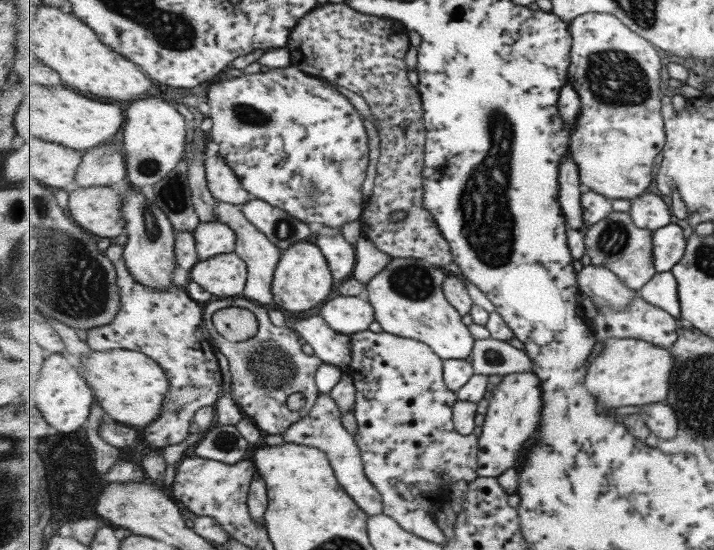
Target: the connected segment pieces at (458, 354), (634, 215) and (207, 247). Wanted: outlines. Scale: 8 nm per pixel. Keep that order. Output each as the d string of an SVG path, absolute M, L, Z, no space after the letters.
M393 257L391 266L379 272L366 286L376 321L384 332L425 342L444 361L469 358L476 340L467 324L463 324L462 314L446 297L444 282L449 275L444 268L423 260Z
M643 193L631 202L629 214L635 226L653 232L668 226L673 222L672 211L667 202L653 193Z
M201 221L194 234L197 252L201 261L208 260L208 258L218 254L235 253L237 233L223 222Z

